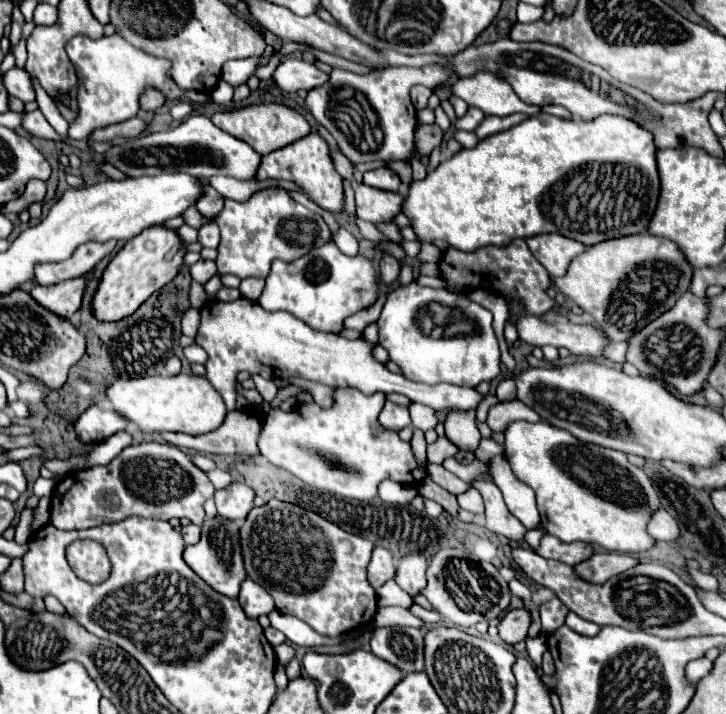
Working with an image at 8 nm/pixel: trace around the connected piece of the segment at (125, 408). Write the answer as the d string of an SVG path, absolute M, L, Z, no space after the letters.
M174 375L174 377L138 377L118 379L108 389L108 399L114 409L136 423L146 433L180 431L188 435L200 435L222 425L226 417L226 405L220 393L210 385L206 377L198 375Z

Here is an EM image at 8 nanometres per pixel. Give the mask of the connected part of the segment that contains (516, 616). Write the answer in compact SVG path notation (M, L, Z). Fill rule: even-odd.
M514 609L508 611L500 625L498 625L498 635L504 643L516 645L518 641L524 641L528 635L528 625L530 625L530 615L526 609Z

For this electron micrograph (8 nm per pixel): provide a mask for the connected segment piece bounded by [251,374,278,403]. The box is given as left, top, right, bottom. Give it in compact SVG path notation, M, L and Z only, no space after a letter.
M259 374L251 375L251 379L254 381L254 384L263 397L264 402L271 403L278 393L276 385L272 381L264 379Z

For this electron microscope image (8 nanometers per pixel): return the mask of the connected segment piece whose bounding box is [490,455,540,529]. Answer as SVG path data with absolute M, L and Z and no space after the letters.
M496 455L490 461L490 473L494 483L504 495L504 503L508 511L526 527L534 529L536 523L540 523L540 515L536 506L536 495L534 491L522 483L510 469L504 455Z

